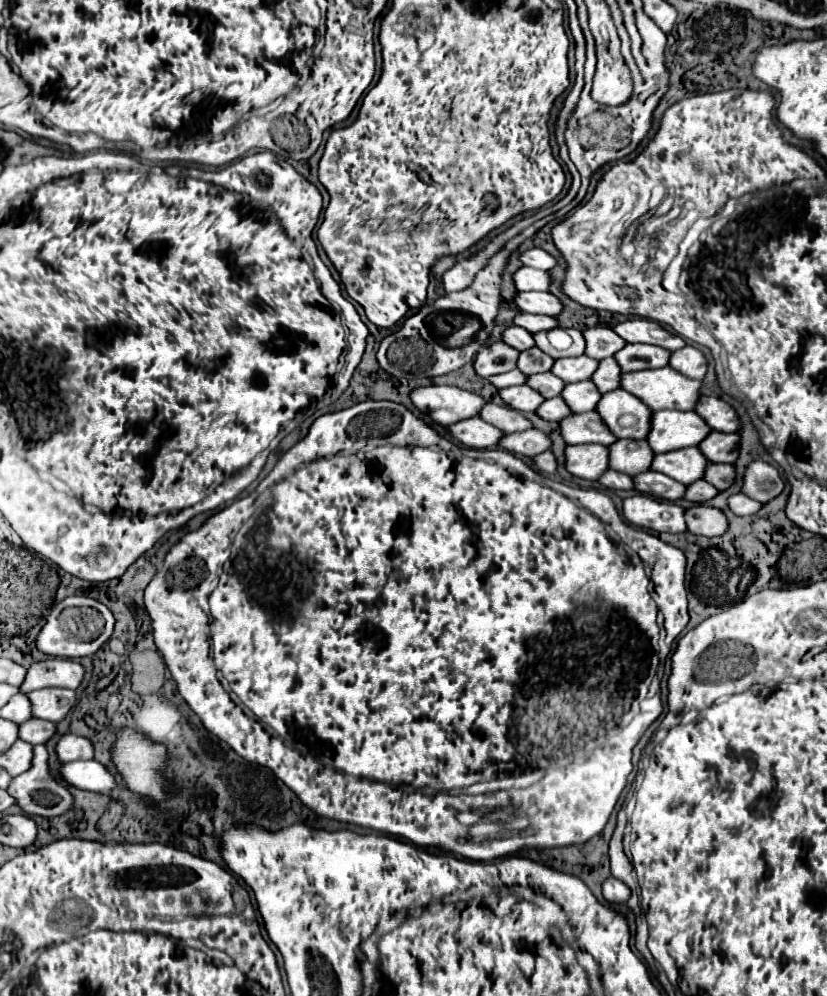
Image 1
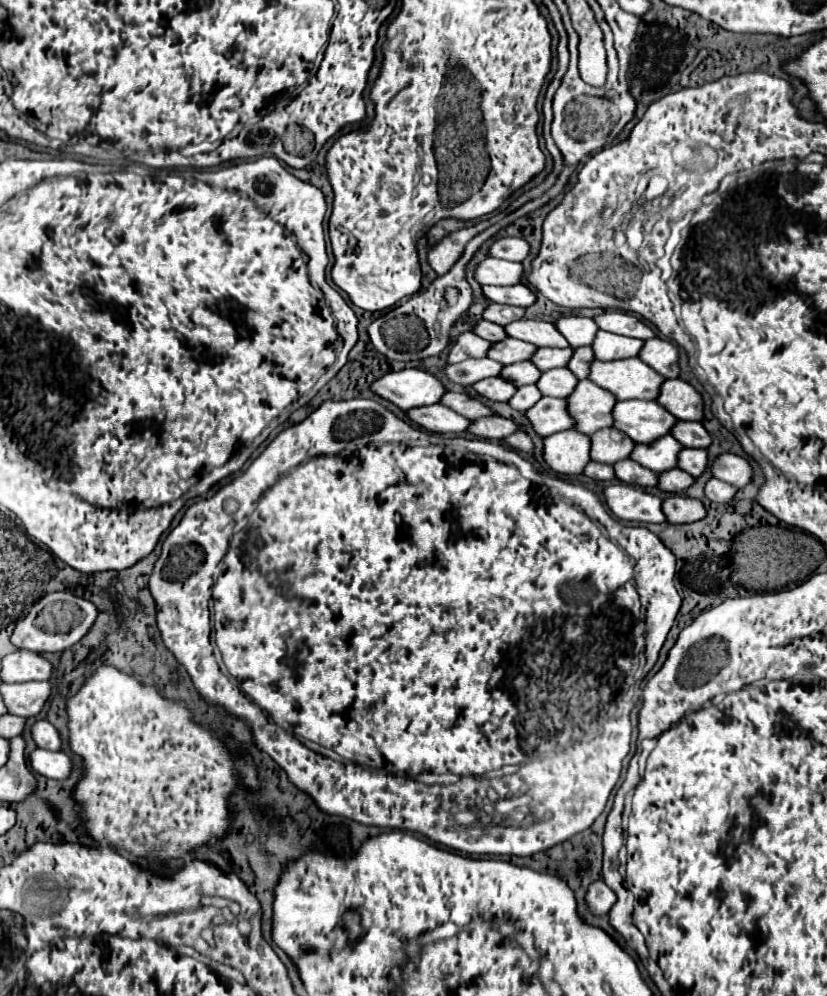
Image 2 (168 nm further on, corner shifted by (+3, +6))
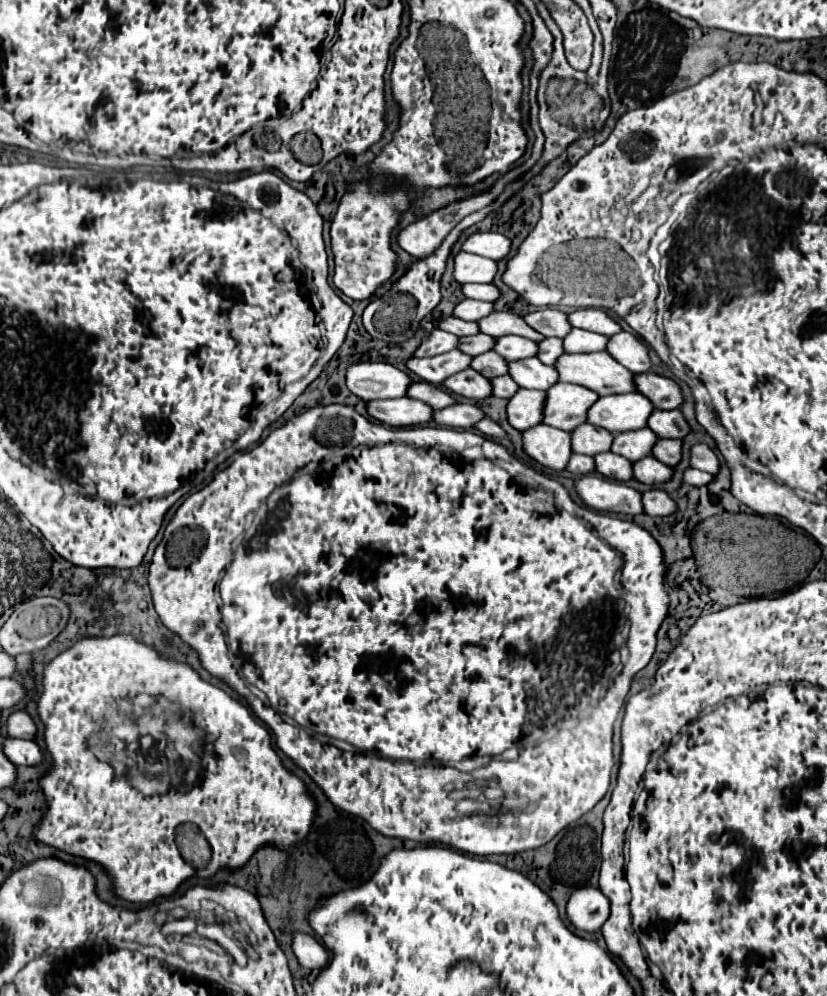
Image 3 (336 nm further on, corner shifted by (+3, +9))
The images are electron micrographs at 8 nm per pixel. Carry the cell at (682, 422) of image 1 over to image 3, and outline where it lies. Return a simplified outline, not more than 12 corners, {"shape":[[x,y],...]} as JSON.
{"shape":[[639,392],[601,396],[587,422],[617,434],[645,428],[653,404]]}

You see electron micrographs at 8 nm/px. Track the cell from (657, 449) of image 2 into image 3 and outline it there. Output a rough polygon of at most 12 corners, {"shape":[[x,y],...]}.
{"shape":[[649,428],[619,432],[611,452],[635,462],[649,456],[657,440]]}

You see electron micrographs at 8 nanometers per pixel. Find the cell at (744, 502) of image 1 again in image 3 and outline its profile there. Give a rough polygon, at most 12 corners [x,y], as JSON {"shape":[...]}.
{"shape":[[687,468],[683,482],[689,486],[703,486],[711,482],[711,474]]}

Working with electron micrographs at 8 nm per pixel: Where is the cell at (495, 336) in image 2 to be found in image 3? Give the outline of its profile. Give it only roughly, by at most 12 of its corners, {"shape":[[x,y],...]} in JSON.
{"shape":[[439,318],[437,328],[455,336],[477,334],[475,322]]}

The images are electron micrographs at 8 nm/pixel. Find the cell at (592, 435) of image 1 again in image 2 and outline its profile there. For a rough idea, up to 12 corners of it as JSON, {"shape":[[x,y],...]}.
{"shape":[[543,397],[525,413],[547,437],[575,429],[565,399]]}

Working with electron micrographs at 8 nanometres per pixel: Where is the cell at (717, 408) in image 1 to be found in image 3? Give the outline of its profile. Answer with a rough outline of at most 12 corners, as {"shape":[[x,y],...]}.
{"shape":[[653,372],[635,374],[653,408],[675,410],[681,388]]}

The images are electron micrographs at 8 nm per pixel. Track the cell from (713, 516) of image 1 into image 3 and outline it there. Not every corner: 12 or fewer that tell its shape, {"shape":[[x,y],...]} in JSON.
{"shape":[[659,488],[643,492],[649,516],[677,510],[671,496]]}

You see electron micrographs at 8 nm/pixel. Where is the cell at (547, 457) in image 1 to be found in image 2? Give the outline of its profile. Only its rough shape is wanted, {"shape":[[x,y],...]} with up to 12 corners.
{"shape":[[525,431],[509,435],[507,441],[517,451],[533,453],[531,437]]}

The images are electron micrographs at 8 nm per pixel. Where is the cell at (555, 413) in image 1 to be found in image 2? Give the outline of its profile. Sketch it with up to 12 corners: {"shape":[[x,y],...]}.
{"shape":[[535,385],[519,387],[509,399],[517,411],[529,411],[529,407],[543,399]]}

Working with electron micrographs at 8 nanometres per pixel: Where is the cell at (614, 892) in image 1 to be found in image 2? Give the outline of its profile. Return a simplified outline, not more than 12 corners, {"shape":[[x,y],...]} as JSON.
{"shape":[[603,879],[589,885],[587,905],[595,915],[617,901]]}

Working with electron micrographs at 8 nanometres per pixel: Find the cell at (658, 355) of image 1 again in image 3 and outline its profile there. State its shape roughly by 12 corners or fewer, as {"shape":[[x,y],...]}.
{"shape":[[575,328],[565,352],[605,350],[607,336]]}

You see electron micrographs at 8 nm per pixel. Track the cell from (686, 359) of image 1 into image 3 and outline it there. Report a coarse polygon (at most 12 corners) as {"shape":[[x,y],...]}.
{"shape":[[629,332],[605,348],[629,372],[649,372],[647,346]]}

